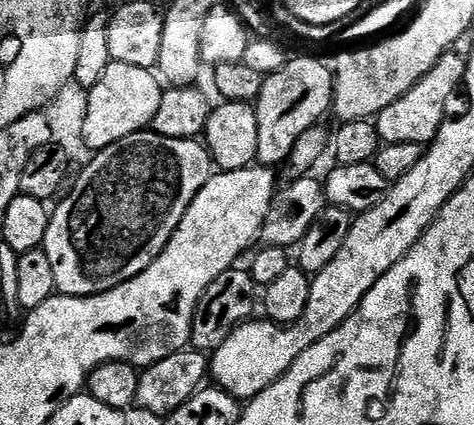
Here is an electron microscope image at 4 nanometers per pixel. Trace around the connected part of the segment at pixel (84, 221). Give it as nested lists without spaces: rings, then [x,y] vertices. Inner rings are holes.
[[[152,130],[131,134],[111,146],[107,146],[102,152],[96,153],[92,158],[94,159],[93,161],[90,162],[89,160],[84,165],[82,177],[76,183],[75,190],[67,196],[65,201],[58,203],[52,209],[49,225],[47,226],[47,234],[45,235],[43,247],[47,258],[51,258],[51,271],[55,274],[55,286],[57,287],[57,292],[62,296],[98,296],[99,293],[111,290],[115,286],[135,278],[143,270],[147,270],[147,266],[151,266],[153,259],[165,249],[167,242],[175,234],[183,214],[187,214],[187,206],[191,206],[191,202],[195,198],[195,194],[199,194],[199,190],[203,190],[203,186],[215,172],[213,157],[209,155],[208,148],[205,147],[200,139],[180,140],[179,138],[163,138]]]

